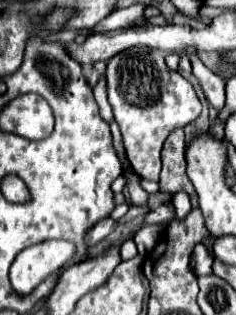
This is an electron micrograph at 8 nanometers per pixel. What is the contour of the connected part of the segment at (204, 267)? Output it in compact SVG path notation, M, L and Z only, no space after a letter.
M199 243L195 247L195 253L193 253L193 269L195 269L195 273L197 275L209 275L211 273L211 263L213 263L213 259L211 259L209 251Z

